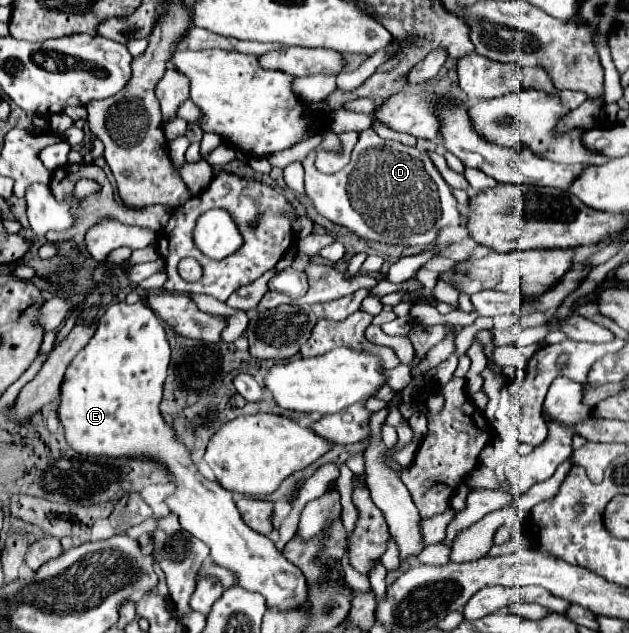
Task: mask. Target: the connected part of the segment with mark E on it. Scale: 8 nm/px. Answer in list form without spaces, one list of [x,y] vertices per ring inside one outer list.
[[[138,301],[136,305],[128,305],[128,303],[110,305],[106,313],[100,317],[96,333],[90,339],[90,343],[70,363],[64,383],[60,387],[58,415],[66,429],[66,441],[74,447],[74,451],[92,455],[92,457],[94,455],[106,455],[106,457],[142,455],[158,463],[164,463],[178,485],[178,493],[174,493],[174,497],[168,499],[168,507],[170,511],[178,515],[182,529],[202,539],[210,547],[210,559],[216,565],[232,571],[240,587],[244,587],[246,591],[260,593],[266,599],[268,609],[310,611],[312,603],[308,601],[308,587],[306,587],[304,573],[276,549],[272,539],[250,529],[244,523],[236,507],[234,495],[226,491],[222,485],[206,481],[198,473],[196,465],[190,459],[190,453],[186,453],[182,443],[176,439],[172,427],[162,421],[158,405],[162,401],[162,383],[166,379],[168,363],[170,363],[170,345],[166,339],[166,329],[160,323],[160,319],[154,315],[154,311],[142,301]]]

